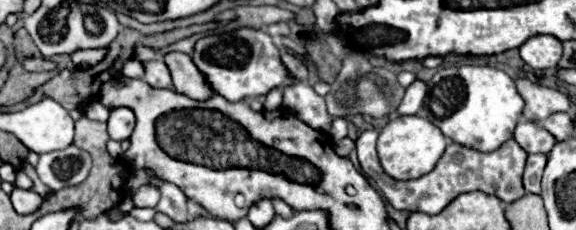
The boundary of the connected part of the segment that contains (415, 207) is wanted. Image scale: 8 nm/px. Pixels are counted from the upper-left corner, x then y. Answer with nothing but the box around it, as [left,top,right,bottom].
[356,130,528,214]

